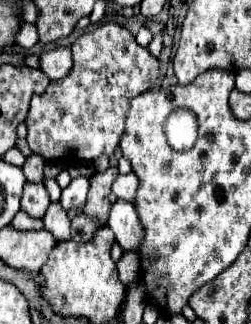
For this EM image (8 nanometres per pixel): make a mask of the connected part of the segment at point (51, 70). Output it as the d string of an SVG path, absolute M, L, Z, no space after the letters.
M57 47L51 51L43 51L39 55L39 69L49 79L63 79L71 71L71 49L69 47Z

